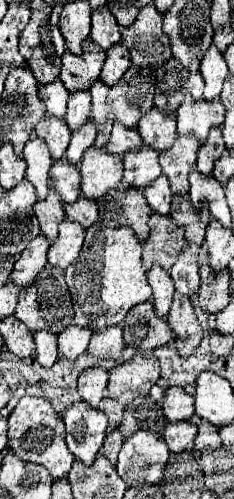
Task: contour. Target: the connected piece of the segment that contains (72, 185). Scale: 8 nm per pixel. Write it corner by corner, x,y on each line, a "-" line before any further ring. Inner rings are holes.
53,161
51,173
49,173
49,187
61,193
63,201
73,203
79,197
79,185
81,185
81,173
77,165
67,165
67,161

